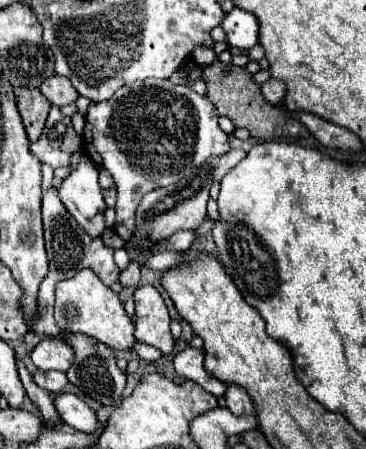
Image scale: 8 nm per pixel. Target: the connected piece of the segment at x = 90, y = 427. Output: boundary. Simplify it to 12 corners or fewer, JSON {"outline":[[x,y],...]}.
{"outline":[[61,393],[55,407],[63,423],[95,433],[97,415],[83,399]]}

